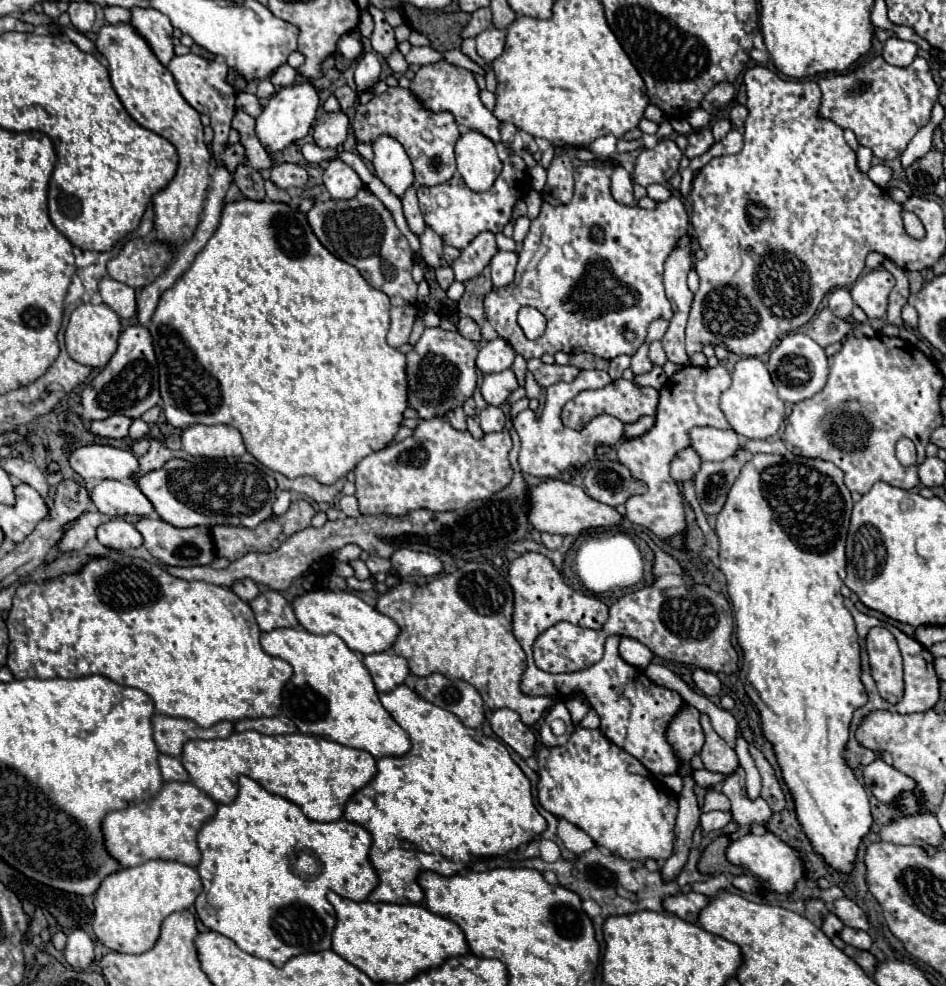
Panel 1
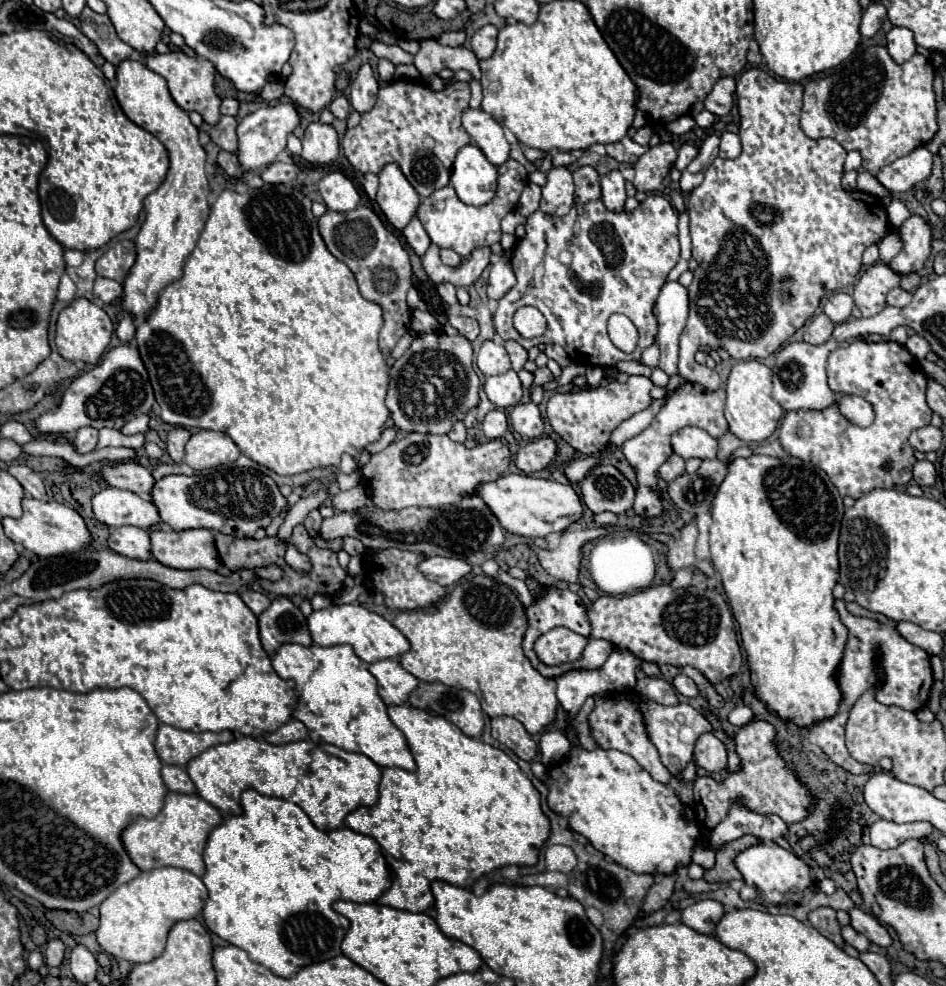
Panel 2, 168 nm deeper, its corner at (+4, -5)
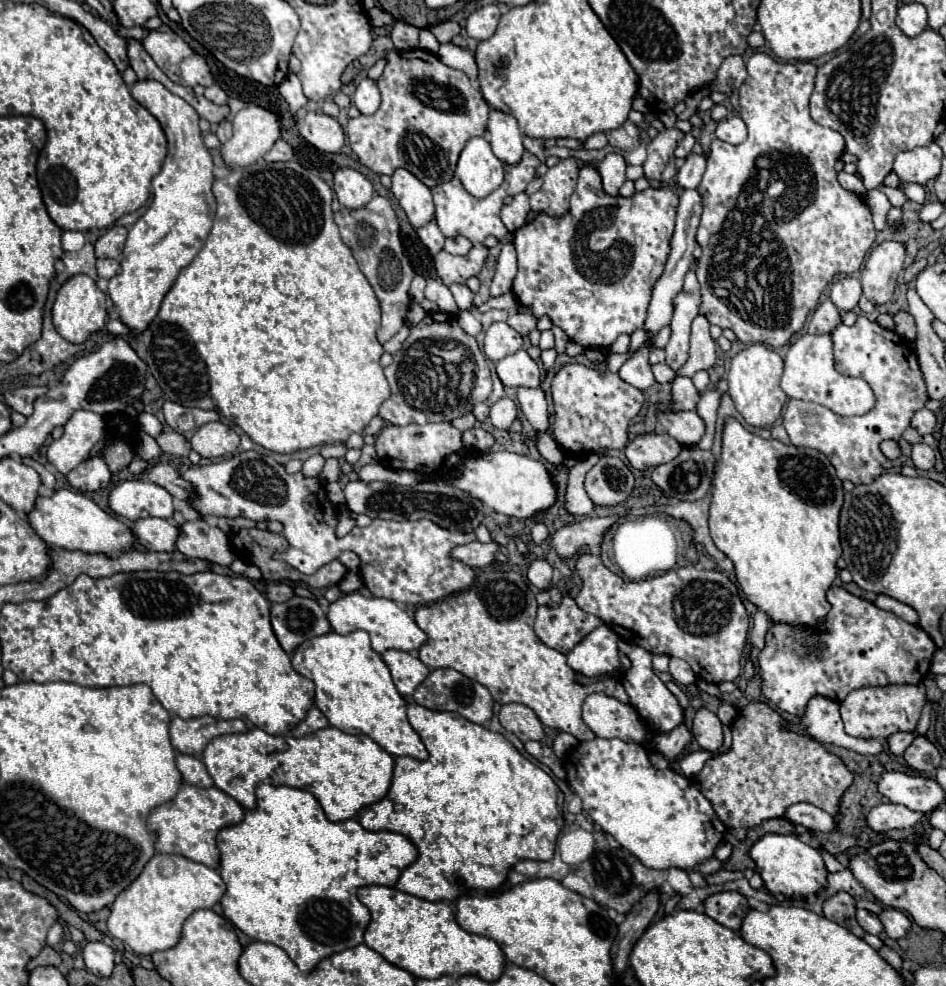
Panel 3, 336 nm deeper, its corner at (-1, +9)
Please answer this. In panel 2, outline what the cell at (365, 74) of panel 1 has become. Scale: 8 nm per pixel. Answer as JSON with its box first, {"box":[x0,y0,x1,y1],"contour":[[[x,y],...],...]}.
{"box":[351,64,379,114],"contour":[[[363,64],[357,78],[353,80],[351,84],[351,106],[355,112],[359,114],[365,114],[373,108],[375,104],[375,98],[377,98],[377,90],[379,90],[379,84],[377,84],[377,78],[373,76],[373,70],[369,64]]]}

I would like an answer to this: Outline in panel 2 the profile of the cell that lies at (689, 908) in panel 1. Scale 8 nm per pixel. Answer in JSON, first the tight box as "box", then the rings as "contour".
{"box":[681,900,725,936],"contour":[[[701,900],[701,902],[685,908],[681,912],[681,920],[683,920],[683,924],[687,924],[689,928],[693,928],[697,932],[713,936],[715,926],[723,918],[723,914],[725,914],[723,904],[719,904],[715,900]]]}

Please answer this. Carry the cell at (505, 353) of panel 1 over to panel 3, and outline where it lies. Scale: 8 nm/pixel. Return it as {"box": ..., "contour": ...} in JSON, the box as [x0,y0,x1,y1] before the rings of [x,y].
{"box":[484,322,522,362],"contour":[[[494,322],[486,330],[484,338],[484,352],[492,362],[498,362],[500,358],[514,354],[522,348],[522,336],[510,328],[506,322]]]}

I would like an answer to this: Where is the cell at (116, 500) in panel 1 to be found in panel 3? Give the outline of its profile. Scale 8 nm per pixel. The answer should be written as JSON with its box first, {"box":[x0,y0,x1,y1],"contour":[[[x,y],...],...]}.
{"box":[108,480,172,520],"contour":[[[120,480],[112,486],[108,496],[108,506],[114,514],[128,520],[138,520],[144,516],[172,518],[172,496],[154,482],[144,480]]]}

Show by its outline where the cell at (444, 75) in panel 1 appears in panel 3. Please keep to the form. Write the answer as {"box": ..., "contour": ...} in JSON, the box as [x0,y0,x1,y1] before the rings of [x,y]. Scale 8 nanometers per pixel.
{"box":[488,108,524,164],"contour":[[[492,108],[488,118],[488,138],[490,138],[492,152],[502,162],[516,164],[522,158],[522,152],[524,152],[522,132],[514,116]]]}

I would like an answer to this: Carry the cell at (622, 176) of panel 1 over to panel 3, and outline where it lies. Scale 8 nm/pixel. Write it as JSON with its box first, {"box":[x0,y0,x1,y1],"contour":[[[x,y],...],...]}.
{"box":[598,154,626,196],"contour":[[[608,154],[600,166],[598,172],[602,176],[602,186],[610,196],[618,196],[620,186],[626,182],[626,160],[620,154]]]}

